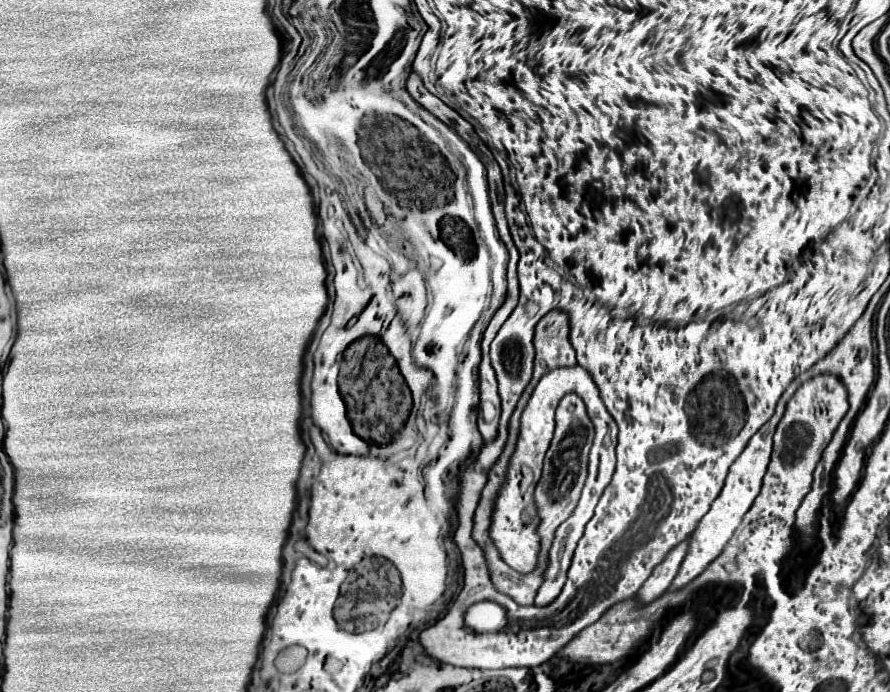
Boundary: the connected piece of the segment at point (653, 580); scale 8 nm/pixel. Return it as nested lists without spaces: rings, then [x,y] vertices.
[[[686,538],[684,542],[680,542],[680,544],[678,544],[674,550],[670,550],[668,556],[666,556],[666,558],[664,558],[664,560],[652,570],[650,578],[646,580],[646,584],[638,590],[638,598],[640,598],[640,602],[648,604],[648,602],[656,600],[662,592],[668,590],[668,586],[672,584],[674,576],[678,574],[680,564],[682,564],[682,560],[684,560],[684,556],[686,556],[688,542],[690,542],[690,538]]]

